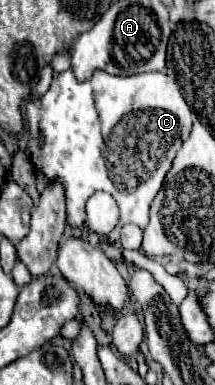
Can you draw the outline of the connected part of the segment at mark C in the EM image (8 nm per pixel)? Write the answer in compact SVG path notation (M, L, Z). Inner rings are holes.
M72 69L54 75L50 89L42 97L30 97L26 103L26 119L28 119L28 149L30 161L38 173L44 173L48 181L60 181L64 187L66 199L66 221L70 227L82 227L86 219L84 205L94 191L110 193L120 207L120 223L112 233L108 233L108 241L116 243L120 239L120 229L126 223L134 223L140 229L148 225L148 209L156 193L160 191L168 169L172 167L172 159L178 147L184 143L186 135L190 135L192 127L192 109L184 101L180 87L174 77L166 73L138 73L138 75L110 75L106 71L94 71L88 81L76 81ZM70 109L96 109L98 119L88 119L76 111L74 115L74 133L76 139L70 137Z

